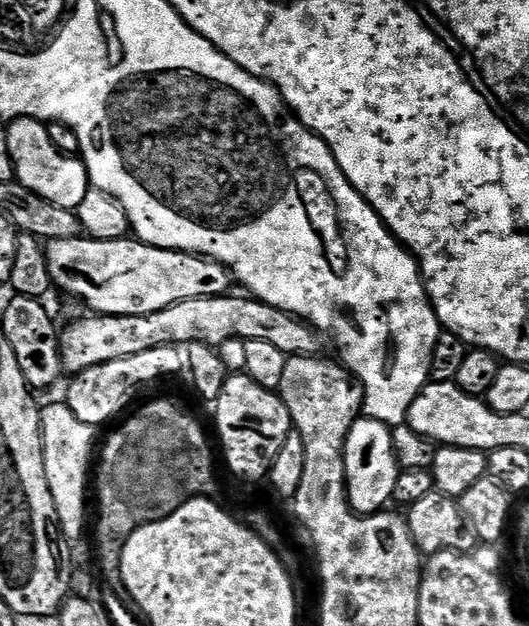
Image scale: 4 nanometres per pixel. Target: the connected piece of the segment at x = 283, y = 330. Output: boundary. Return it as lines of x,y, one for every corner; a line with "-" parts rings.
227,292
220,296
211,298
197,298
196,300
184,300
180,304
172,304
160,312
152,312
144,316
112,316
111,314
94,314
82,318
79,322
71,324
67,330
63,329
60,334
60,347
62,369
67,375
73,376
96,364
102,364
108,360
118,360
124,356
134,356
136,352
146,352
148,348
160,346
185,347
191,342
203,342
217,348
224,344
224,340
242,338
248,340
264,340
267,344
273,344
280,348
287,356
304,354
307,356
318,356
323,353
323,335
308,322
295,318
294,315
284,312
280,308
272,308
272,304
264,304
259,298
253,296
242,296
237,298
234,292

